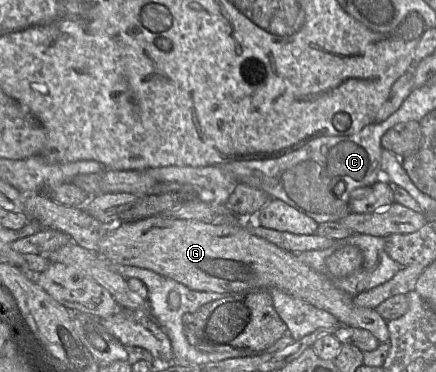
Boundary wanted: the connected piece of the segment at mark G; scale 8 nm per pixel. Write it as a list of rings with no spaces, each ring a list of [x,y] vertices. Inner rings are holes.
[[[159,215],[133,222],[119,221],[111,224],[111,229],[99,242],[98,254],[112,266],[125,265],[149,269],[194,291],[240,293],[251,288],[278,288],[331,313],[341,325],[365,329],[380,343],[389,342],[387,321],[375,309],[357,306],[353,296],[335,287],[329,278],[301,262],[295,253],[254,235],[242,225],[169,219]]]

